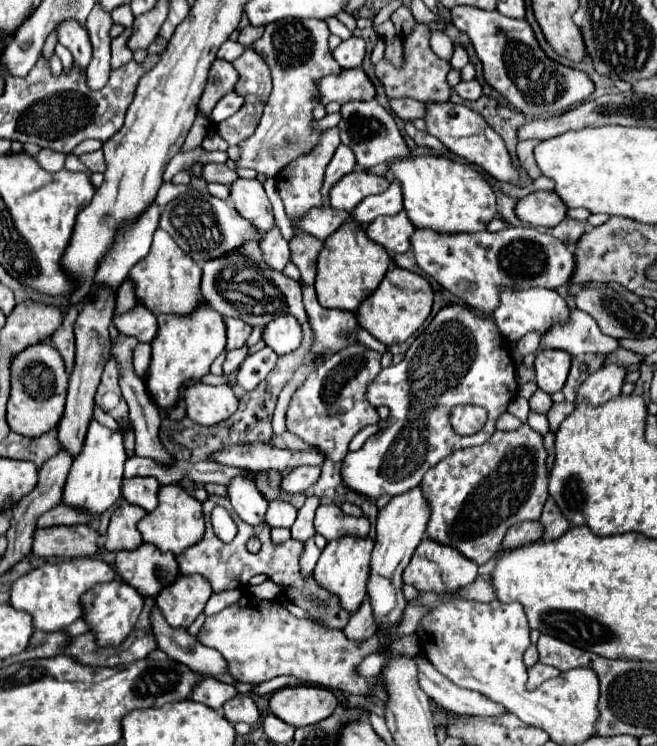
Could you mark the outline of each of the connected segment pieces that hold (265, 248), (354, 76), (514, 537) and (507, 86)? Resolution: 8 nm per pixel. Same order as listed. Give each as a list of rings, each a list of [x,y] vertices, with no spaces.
[[[276,224],[270,230],[262,232],[260,244],[262,244],[262,252],[266,252],[266,262],[272,268],[284,270],[286,262],[290,260],[290,250],[288,250],[288,242],[284,240],[284,236],[280,234]]]
[[[362,68],[342,70],[338,76],[324,76],[322,80],[316,82],[316,88],[318,88],[318,102],[324,106],[328,102],[346,104],[352,100],[374,98],[374,86]]]
[[[520,522],[520,524],[514,524],[506,532],[506,538],[502,542],[502,550],[510,550],[510,548],[516,548],[516,546],[524,546],[528,542],[540,540],[542,534],[544,534],[544,528],[542,528],[540,522]]]
[[[456,6],[450,12],[452,24],[472,40],[482,60],[486,82],[528,118],[558,116],[594,92],[594,82],[584,72],[566,68],[542,52],[526,20],[502,16],[498,10],[478,10],[474,6]]]

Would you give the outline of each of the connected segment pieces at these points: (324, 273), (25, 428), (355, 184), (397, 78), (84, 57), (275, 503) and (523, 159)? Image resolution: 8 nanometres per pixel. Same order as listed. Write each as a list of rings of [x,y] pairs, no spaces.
[[[348,220],[340,230],[336,230],[326,242],[318,258],[318,274],[316,274],[316,292],[318,302],[324,308],[348,310],[356,312],[358,306],[378,288],[386,270],[390,266],[390,256],[384,248],[378,248],[360,224]]]
[[[38,344],[36,348],[26,348],[14,358],[12,364],[12,392],[8,400],[8,426],[22,436],[38,438],[58,426],[64,404],[66,404],[68,374],[64,360],[50,344]]]
[[[356,168],[354,172],[340,178],[332,190],[330,190],[330,206],[338,210],[352,212],[360,200],[372,194],[382,194],[390,182],[384,176],[368,174],[362,168]]]
[[[416,24],[408,36],[402,36],[402,48],[404,48],[404,62],[402,66],[394,66],[388,60],[380,60],[374,66],[374,72],[378,80],[384,84],[386,96],[388,98],[416,98],[420,102],[426,100],[436,100],[436,102],[446,102],[450,100],[452,86],[448,84],[446,76],[452,70],[450,62],[438,58],[432,48],[430,48],[430,26],[428,24]]]
[[[70,18],[70,20],[62,20],[56,26],[56,34],[58,34],[58,42],[72,52],[74,64],[86,68],[92,58],[92,44],[88,38],[88,30]]]
[[[272,500],[268,504],[268,510],[266,510],[266,522],[270,526],[282,526],[282,528],[290,528],[296,520],[296,508],[288,502],[282,502],[282,500]]]
[[[526,140],[526,142],[520,142],[518,148],[516,148],[516,154],[518,154],[518,162],[522,166],[522,170],[526,170],[526,174],[536,180],[540,176],[538,172],[538,166],[534,164],[534,156],[532,156],[532,150],[538,142],[536,140]]]

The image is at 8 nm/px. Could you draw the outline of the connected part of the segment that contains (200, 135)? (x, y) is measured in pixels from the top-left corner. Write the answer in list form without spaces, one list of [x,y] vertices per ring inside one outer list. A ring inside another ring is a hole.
[[[198,112],[198,114],[196,114],[196,120],[194,120],[190,132],[188,132],[188,138],[186,138],[186,142],[184,142],[184,146],[182,146],[180,152],[190,152],[190,150],[198,148],[198,146],[202,144],[204,136],[206,136],[206,130],[208,130],[208,128],[206,128],[206,116]]]

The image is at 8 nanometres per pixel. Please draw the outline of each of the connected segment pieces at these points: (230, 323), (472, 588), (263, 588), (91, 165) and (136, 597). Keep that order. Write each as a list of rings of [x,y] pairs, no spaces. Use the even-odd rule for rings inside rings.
[[[226,318],[224,322],[226,322],[226,336],[228,336],[226,350],[240,348],[240,344],[248,340],[248,336],[252,332],[252,326],[246,324],[244,320],[236,320],[236,318]]]
[[[488,574],[484,576],[478,576],[470,586],[466,586],[466,596],[470,600],[478,600],[478,602],[490,602],[490,600],[496,600],[492,588],[490,588],[490,578]]]
[[[271,580],[250,587],[250,591],[260,599],[275,600],[279,593],[283,593],[284,587],[280,584],[274,584]]]
[[[102,150],[90,152],[90,154],[82,154],[80,162],[94,174],[94,172],[104,172],[106,170],[106,162],[104,162],[104,154]]]
[[[112,580],[106,584],[96,584],[92,586],[82,598],[80,598],[80,606],[82,606],[82,618],[86,620],[86,624],[90,626],[90,630],[96,636],[96,644],[100,648],[106,646],[120,646],[122,640],[126,640],[126,636],[132,632],[142,606],[144,606],[144,598],[130,588],[130,584],[122,582],[122,580]]]

